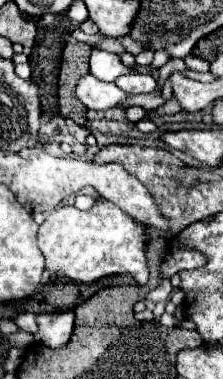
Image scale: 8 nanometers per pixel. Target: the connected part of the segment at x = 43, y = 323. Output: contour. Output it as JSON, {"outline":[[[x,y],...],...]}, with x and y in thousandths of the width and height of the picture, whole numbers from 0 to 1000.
{"outline":[[[327,818],[175,828],[166,834],[175,876],[157,881],[157,897],[184,908],[211,908],[229,918],[274,918],[283,908],[309,902],[318,881],[327,881],[327,844],[336,844]]]}

